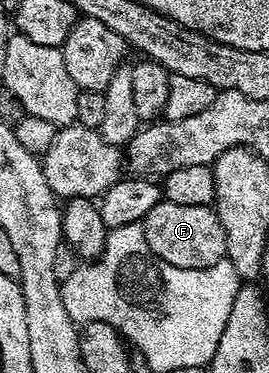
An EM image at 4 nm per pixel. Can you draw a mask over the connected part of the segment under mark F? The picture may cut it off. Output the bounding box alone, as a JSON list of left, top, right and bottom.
[142,199,226,269]

